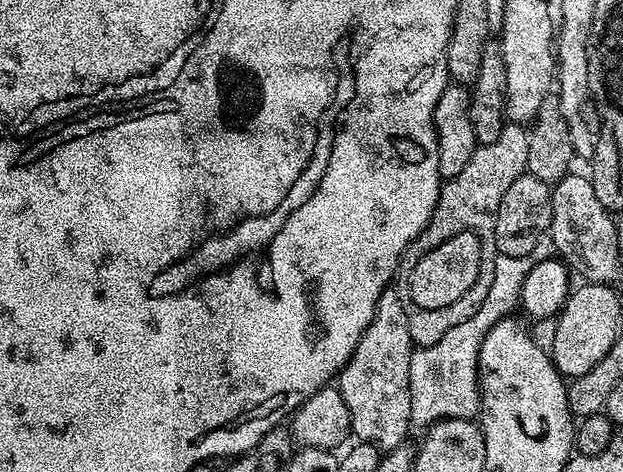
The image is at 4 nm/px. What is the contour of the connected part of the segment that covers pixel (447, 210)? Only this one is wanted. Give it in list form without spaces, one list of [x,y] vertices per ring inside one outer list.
[[[506,124],[502,128],[502,136],[494,140],[494,144],[485,146],[477,145],[474,156],[470,156],[466,168],[458,172],[458,176],[447,179],[441,185],[438,204],[430,216],[424,231],[408,245],[404,257],[400,259],[399,276],[414,276],[414,262],[418,258],[424,258],[427,254],[435,254],[447,244],[451,238],[460,238],[465,234],[468,238],[476,238],[480,245],[478,249],[478,269],[476,275],[459,290],[457,295],[446,298],[446,304],[442,308],[420,308],[420,304],[402,302],[402,308],[406,308],[406,324],[410,324],[410,340],[413,347],[423,348],[430,344],[438,344],[450,328],[462,324],[462,320],[470,320],[474,312],[486,300],[490,292],[490,284],[494,284],[496,275],[496,217],[498,216],[498,204],[502,204],[502,196],[506,196],[506,188],[518,180],[528,169],[528,157],[530,156],[530,140],[528,130],[520,124]]]

